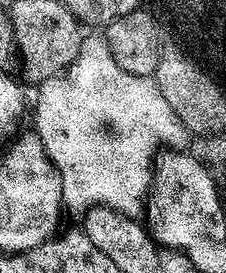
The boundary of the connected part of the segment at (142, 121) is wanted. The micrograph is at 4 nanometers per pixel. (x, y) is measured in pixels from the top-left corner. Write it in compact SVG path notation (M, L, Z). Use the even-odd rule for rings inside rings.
M90 34L83 38L73 63L61 75L46 79L37 88L33 130L60 173L62 201L67 212L85 213L93 207L108 207L128 218L138 219L145 212L145 199L153 186L158 147L182 144L186 130L174 118L168 101L164 101L164 93L153 78L133 75L116 65L105 34Z

